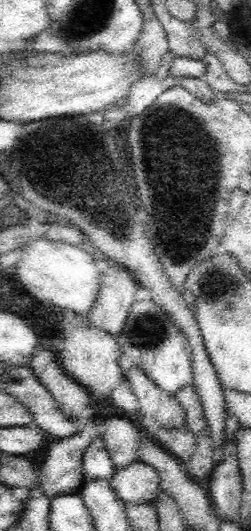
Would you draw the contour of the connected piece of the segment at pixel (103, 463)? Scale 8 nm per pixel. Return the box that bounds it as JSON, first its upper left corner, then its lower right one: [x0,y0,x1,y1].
[83,437,117,481]

